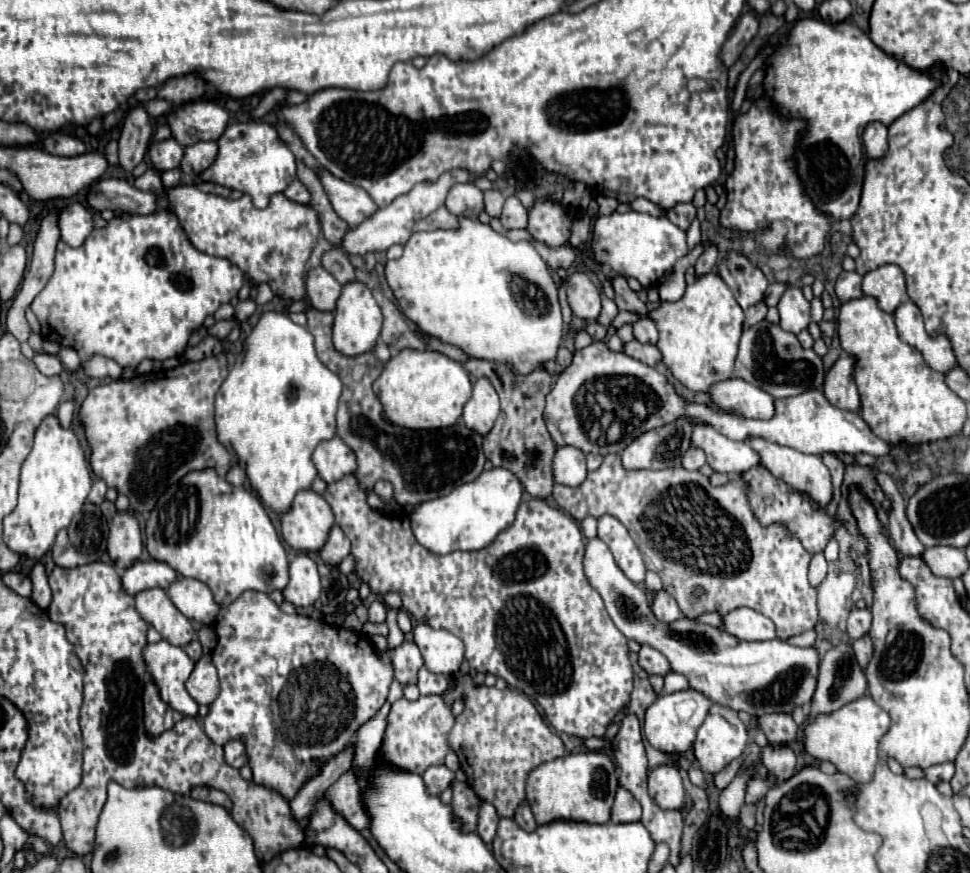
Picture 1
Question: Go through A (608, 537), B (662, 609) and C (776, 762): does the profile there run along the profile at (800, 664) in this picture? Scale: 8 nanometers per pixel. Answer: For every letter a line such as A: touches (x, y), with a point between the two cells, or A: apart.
A: touches (616, 562)
B: touches (657, 617)
C: apart

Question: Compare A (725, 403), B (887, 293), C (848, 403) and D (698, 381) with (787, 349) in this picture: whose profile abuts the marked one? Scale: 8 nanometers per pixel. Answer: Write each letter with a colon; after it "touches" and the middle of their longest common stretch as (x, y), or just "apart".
A: touches (755, 385)
B: apart
C: touches (824, 379)
D: touches (737, 351)

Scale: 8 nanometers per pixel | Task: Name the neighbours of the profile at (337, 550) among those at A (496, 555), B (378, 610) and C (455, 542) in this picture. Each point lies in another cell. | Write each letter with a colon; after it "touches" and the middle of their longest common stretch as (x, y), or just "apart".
A: touches (345, 535)
B: apart
C: apart

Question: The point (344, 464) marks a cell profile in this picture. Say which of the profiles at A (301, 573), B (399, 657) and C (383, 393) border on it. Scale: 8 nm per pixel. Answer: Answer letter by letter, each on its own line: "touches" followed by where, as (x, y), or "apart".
A: apart
B: apart
C: apart

